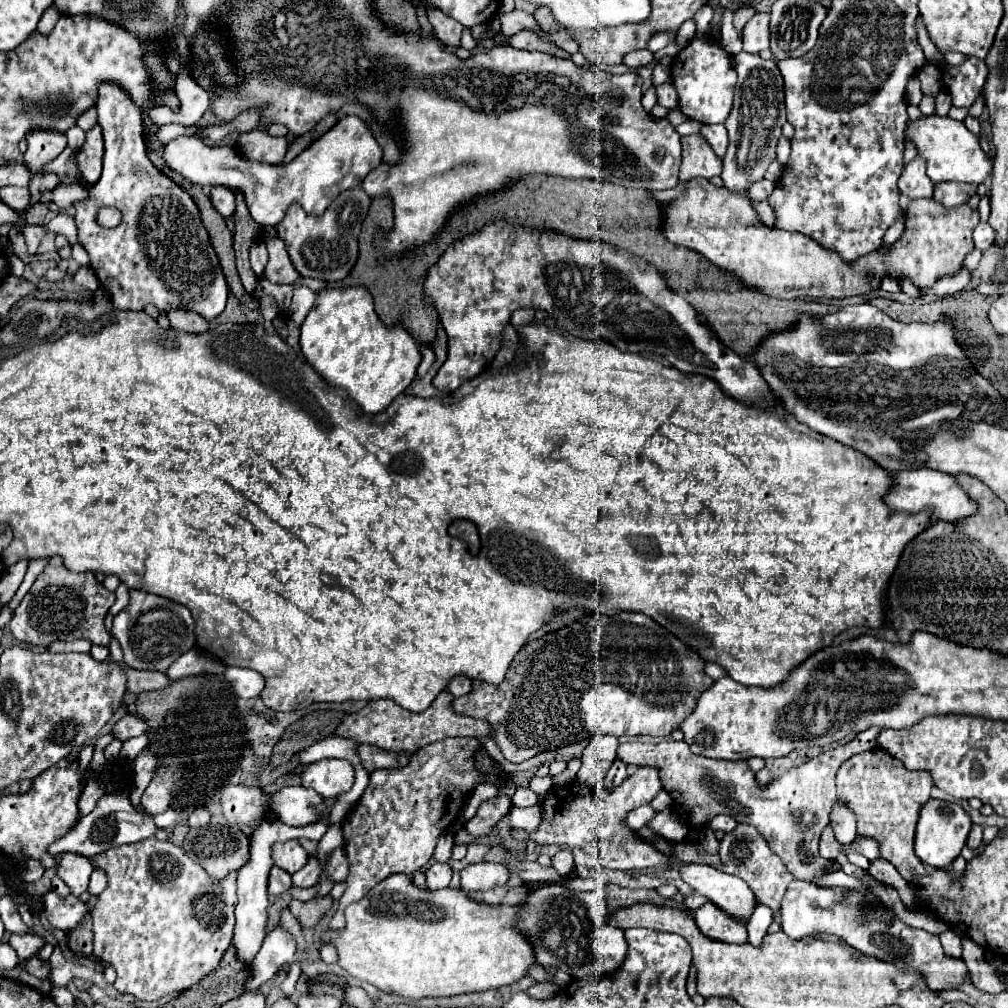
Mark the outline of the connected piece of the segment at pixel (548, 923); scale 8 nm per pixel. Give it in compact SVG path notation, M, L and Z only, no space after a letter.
M564 885L532 887L522 901L522 913L514 923L514 929L526 935L534 949L538 965L552 965L570 977L584 979L592 973L604 975L618 969L626 957L624 931L608 923L610 911L606 907L604 893L580 893L570 891Z

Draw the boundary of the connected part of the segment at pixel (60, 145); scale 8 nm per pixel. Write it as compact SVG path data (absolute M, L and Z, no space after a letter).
M30 131L26 133L28 151L24 153L24 163L32 169L32 173L42 171L42 165L56 159L66 147L66 135L54 131Z

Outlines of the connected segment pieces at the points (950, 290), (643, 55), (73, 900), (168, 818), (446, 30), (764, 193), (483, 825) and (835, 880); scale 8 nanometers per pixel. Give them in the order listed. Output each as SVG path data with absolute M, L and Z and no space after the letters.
M962 269L958 275L938 279L938 283L934 287L918 289L918 291L920 291L920 295L942 295L942 297L948 297L948 295L954 295L954 293L966 289L968 283L970 283L970 273L966 269Z
M648 49L632 51L632 53L628 53L628 55L622 59L622 63L624 63L624 65L628 65L628 67L632 67L632 69L646 67L646 65L650 65L652 61L654 61L654 55L652 55Z
M46 891L44 893L44 913L56 929L70 931L84 919L88 909L74 895L60 897L56 891Z
M168 809L166 813L160 813L160 815L150 815L156 823L156 827L160 829L172 829L176 823L178 823L178 817L180 817L180 811L174 811L174 809Z
M428 9L428 19L434 27L436 37L444 43L444 45L452 45L452 47L460 47L460 37L462 37L462 25L454 19L450 19L448 15L444 15L438 9Z
M762 179L762 181L756 181L756 185L750 185L748 189L748 197L750 199L758 199L758 201L764 201L772 191L774 191L774 181L768 181L768 179Z
M498 795L494 799L488 799L486 803L480 805L478 813L464 825L464 829L474 835L474 837L480 837L480 835L490 835L490 831L498 825L498 821L508 815L510 811L510 805L512 805L512 799L506 797L506 795Z
M834 871L834 873L826 873L822 877L818 877L818 885L824 885L824 887L844 887L844 889L856 889L856 891L862 891L864 895L870 893L868 887L864 883L860 883L858 879L846 875L844 871Z

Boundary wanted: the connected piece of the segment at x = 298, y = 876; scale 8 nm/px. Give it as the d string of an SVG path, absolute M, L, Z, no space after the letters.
M310 857L308 863L298 873L292 875L292 885L294 887L312 887L312 885L316 885L318 883L318 873L320 873L318 867L320 867L318 861L314 857Z

